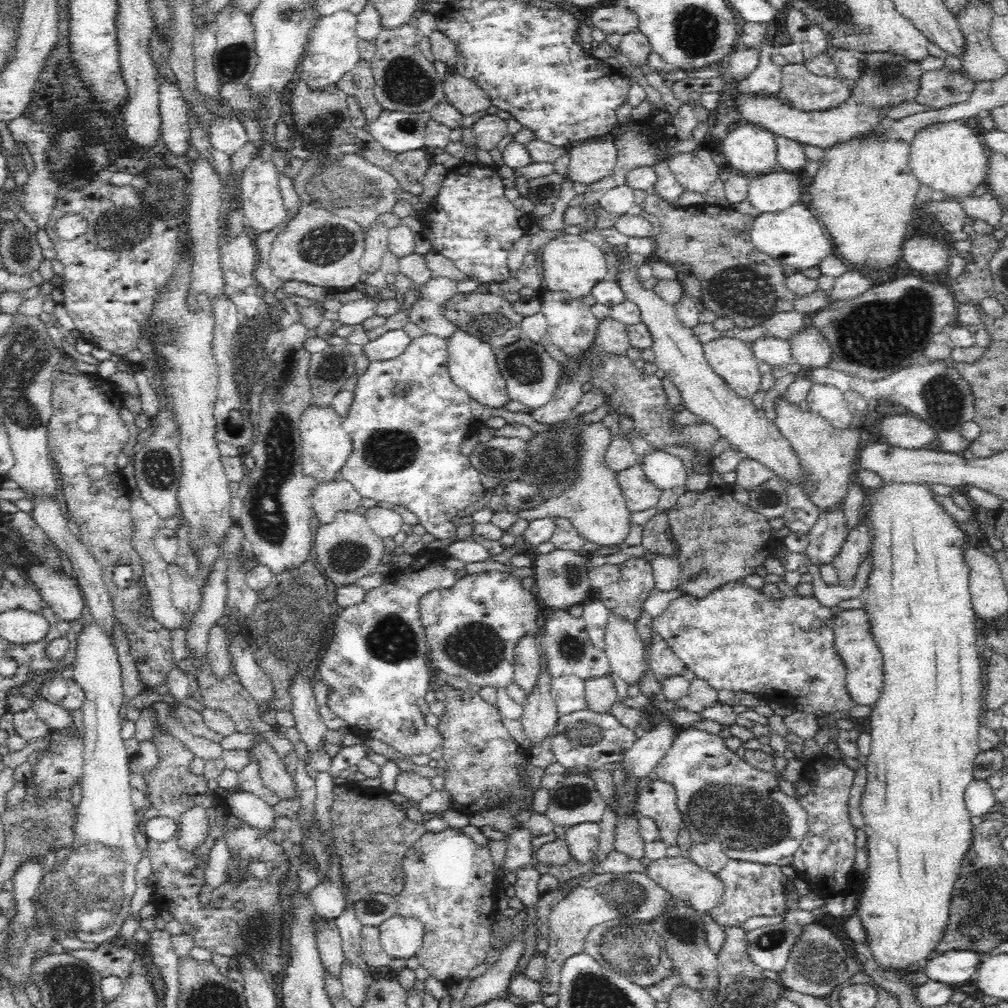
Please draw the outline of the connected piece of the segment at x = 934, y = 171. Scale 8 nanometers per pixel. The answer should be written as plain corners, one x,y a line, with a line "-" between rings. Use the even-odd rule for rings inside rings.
962,122
936,124
929,130
920,132
912,143
910,167
913,175
921,182
947,196
947,200
960,202
976,192
978,184
986,183
989,157
986,149
976,137
975,130

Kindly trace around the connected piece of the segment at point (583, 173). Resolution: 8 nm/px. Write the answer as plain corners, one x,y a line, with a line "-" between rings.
612,137
586,140
569,153
568,174
580,184
589,185
610,176
618,160
618,148

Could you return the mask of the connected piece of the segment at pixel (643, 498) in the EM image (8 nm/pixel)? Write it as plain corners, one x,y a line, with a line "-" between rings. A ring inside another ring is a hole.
640,463
617,472
616,480
632,513
648,510
652,506
656,507
661,495
660,489
645,475

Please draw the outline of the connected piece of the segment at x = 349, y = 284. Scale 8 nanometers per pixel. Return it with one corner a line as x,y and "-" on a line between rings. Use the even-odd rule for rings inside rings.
298,204
297,214
271,244
268,264
279,280
297,280
328,290
360,287
366,229
348,217
340,217
314,205

